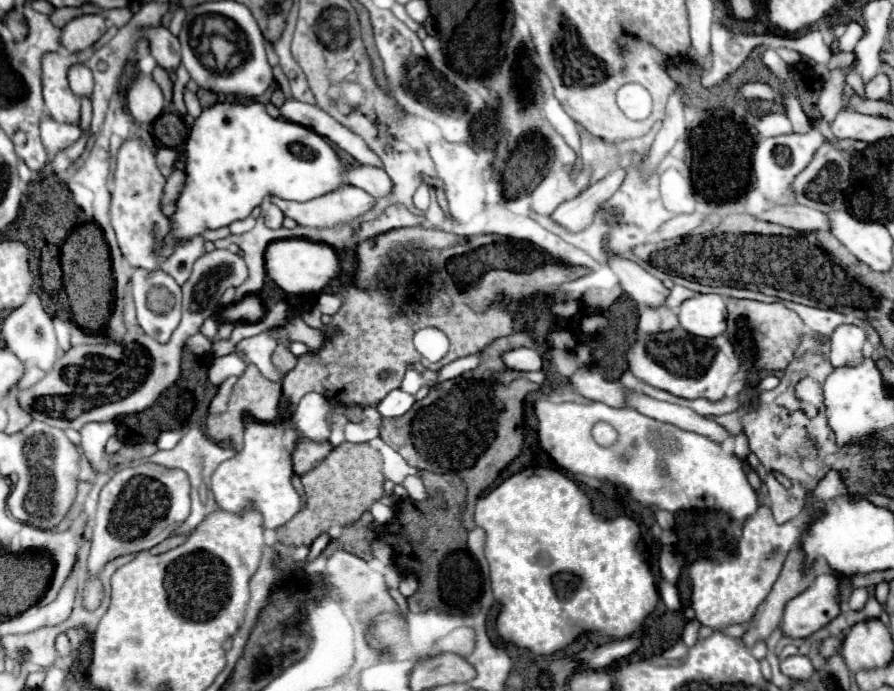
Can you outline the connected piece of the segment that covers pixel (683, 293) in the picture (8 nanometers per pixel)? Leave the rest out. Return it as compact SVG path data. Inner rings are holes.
M674 286L672 292L670 292L670 296L668 296L666 306L668 306L668 308L678 308L684 300L688 300L688 298L692 298L692 296L696 296L696 292L692 292L692 290L684 288L684 286Z

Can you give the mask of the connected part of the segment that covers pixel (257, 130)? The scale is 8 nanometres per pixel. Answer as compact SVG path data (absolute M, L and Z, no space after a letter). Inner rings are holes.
M256 100L248 102L218 102L210 108L204 108L200 118L196 118L190 136L186 140L186 184L176 202L176 212L172 216L172 230L164 240L162 256L172 254L176 240L188 240L202 234L206 228L230 226L234 220L250 216L250 212L260 206L266 196L280 196L284 200L306 202L318 196L324 196L332 190L348 184L344 162L332 144L318 136L316 132L280 118L268 116L264 104Z

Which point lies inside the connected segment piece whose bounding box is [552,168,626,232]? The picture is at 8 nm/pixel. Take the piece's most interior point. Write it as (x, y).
(576, 214)

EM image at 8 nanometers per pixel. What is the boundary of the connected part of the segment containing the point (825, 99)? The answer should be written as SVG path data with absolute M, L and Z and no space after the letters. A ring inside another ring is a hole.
M842 68L832 70L830 76L826 78L822 94L818 98L820 100L818 108L820 108L822 120L830 122L842 110L842 90L844 90L844 84L846 84L846 74L842 72ZM838 100L840 100L840 104L838 104Z

